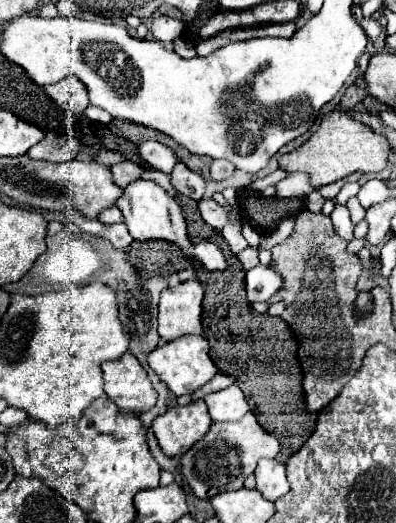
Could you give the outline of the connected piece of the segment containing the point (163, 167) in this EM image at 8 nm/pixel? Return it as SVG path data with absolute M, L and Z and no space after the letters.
M145 141L139 145L139 153L141 157L153 165L157 171L163 171L163 173L171 173L175 163L179 161L177 155L173 153L171 147L159 143L159 141Z

